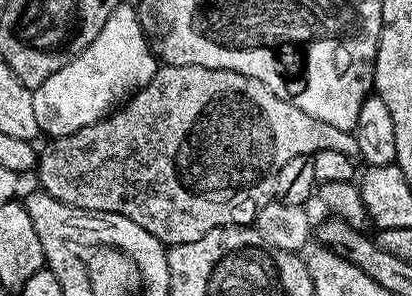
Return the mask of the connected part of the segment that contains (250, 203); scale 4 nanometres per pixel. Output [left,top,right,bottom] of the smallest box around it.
[39,64,359,246]

